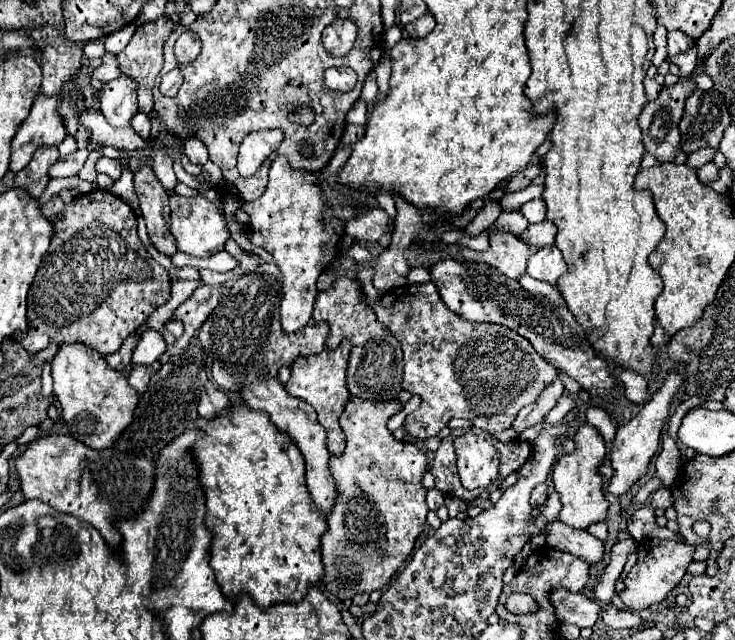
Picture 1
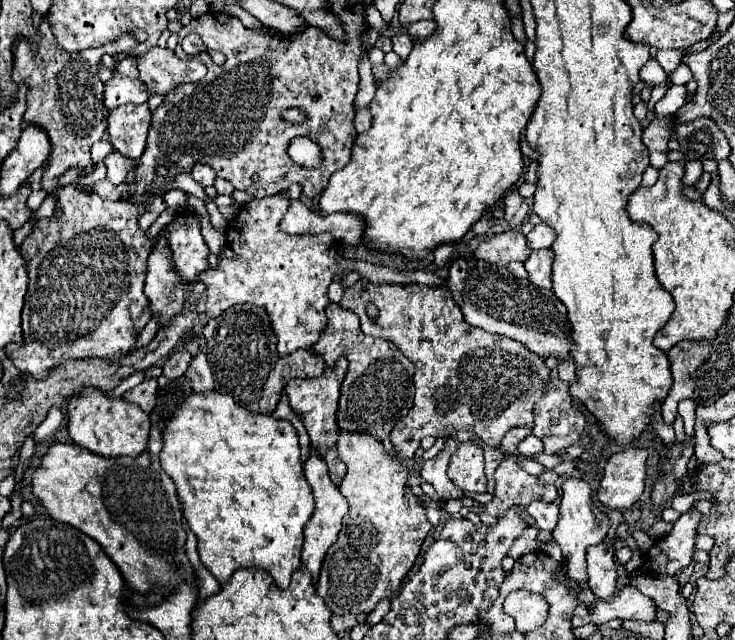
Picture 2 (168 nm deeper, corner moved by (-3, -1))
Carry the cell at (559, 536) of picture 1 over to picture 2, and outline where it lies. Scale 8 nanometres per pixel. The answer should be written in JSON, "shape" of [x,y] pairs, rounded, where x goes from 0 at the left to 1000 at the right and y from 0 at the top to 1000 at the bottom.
{"shape":[[[807,852],[799,858],[799,898],[801,898],[801,920],[826,936],[837,923],[837,908],[839,908],[839,883],[837,883],[837,855],[834,852]]]}

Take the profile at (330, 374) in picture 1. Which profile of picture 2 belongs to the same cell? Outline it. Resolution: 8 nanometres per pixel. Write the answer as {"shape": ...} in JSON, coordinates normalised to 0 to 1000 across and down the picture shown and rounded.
{"shape":[[[464,558],[464,561],[459,561],[456,573],[445,573],[434,589],[429,589],[429,592],[396,592],[396,598],[390,598],[390,605],[388,605],[399,642],[410,645],[410,655],[415,661],[420,683],[423,683],[423,692],[426,692],[426,698],[431,695],[437,714],[445,720],[448,736],[450,736],[450,748],[456,758],[461,758],[467,752],[467,742],[469,742],[469,723],[461,720],[461,714],[459,714],[459,680],[461,680],[459,639],[461,639],[464,595],[472,583],[472,570],[475,570],[472,561]]]}

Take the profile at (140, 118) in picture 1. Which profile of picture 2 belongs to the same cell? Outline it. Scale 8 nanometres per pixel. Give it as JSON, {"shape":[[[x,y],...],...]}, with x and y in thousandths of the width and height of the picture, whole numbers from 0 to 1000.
{"shape":[[[200,161],[189,167],[162,167],[148,180],[148,220],[176,248],[189,248],[197,236],[205,173]]]}

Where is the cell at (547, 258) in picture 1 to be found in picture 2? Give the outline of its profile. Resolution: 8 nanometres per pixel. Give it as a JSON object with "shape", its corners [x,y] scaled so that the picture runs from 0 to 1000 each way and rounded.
{"shape":[[[733,389],[722,392],[720,405],[714,408],[714,420],[720,427],[720,439],[731,448],[750,452],[750,414],[752,414],[752,392],[750,389]]]}

